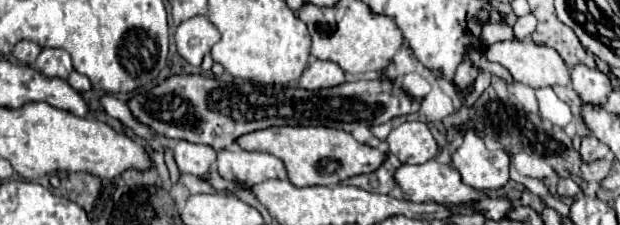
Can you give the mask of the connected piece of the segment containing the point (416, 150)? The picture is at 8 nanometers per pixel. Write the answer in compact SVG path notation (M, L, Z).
M405 122L387 136L389 152L403 164L425 164L437 156L439 146L425 122Z

